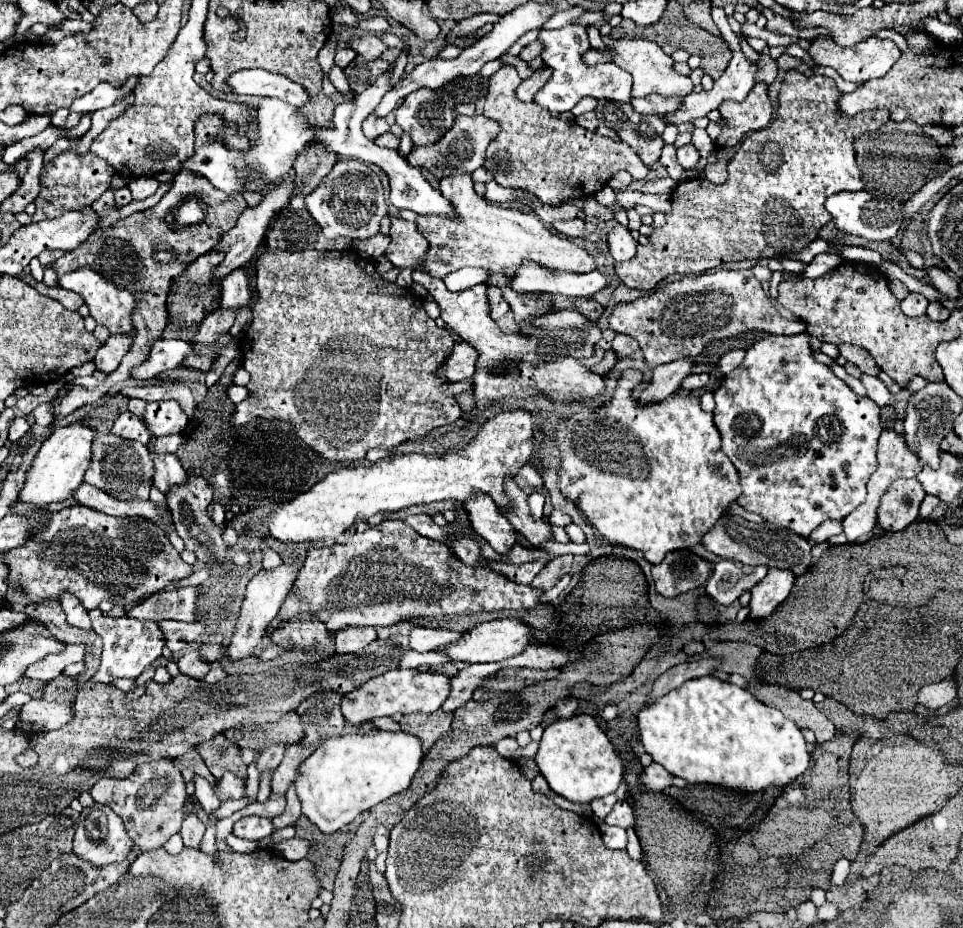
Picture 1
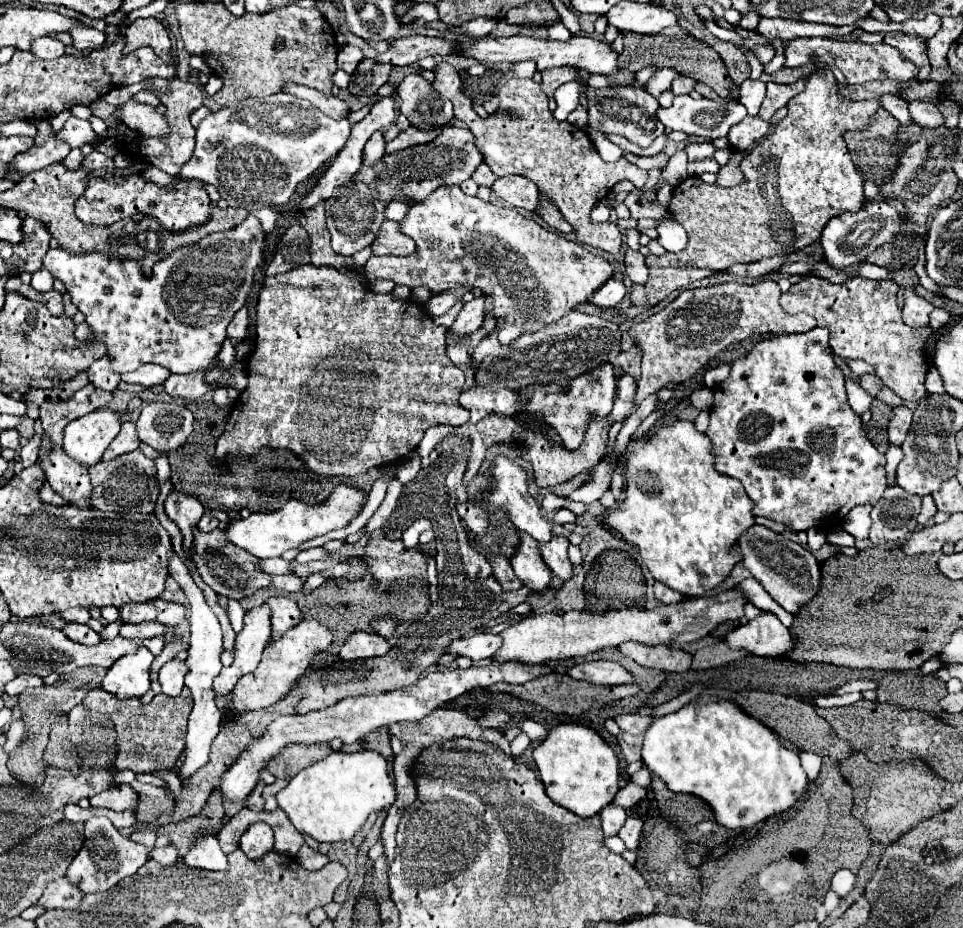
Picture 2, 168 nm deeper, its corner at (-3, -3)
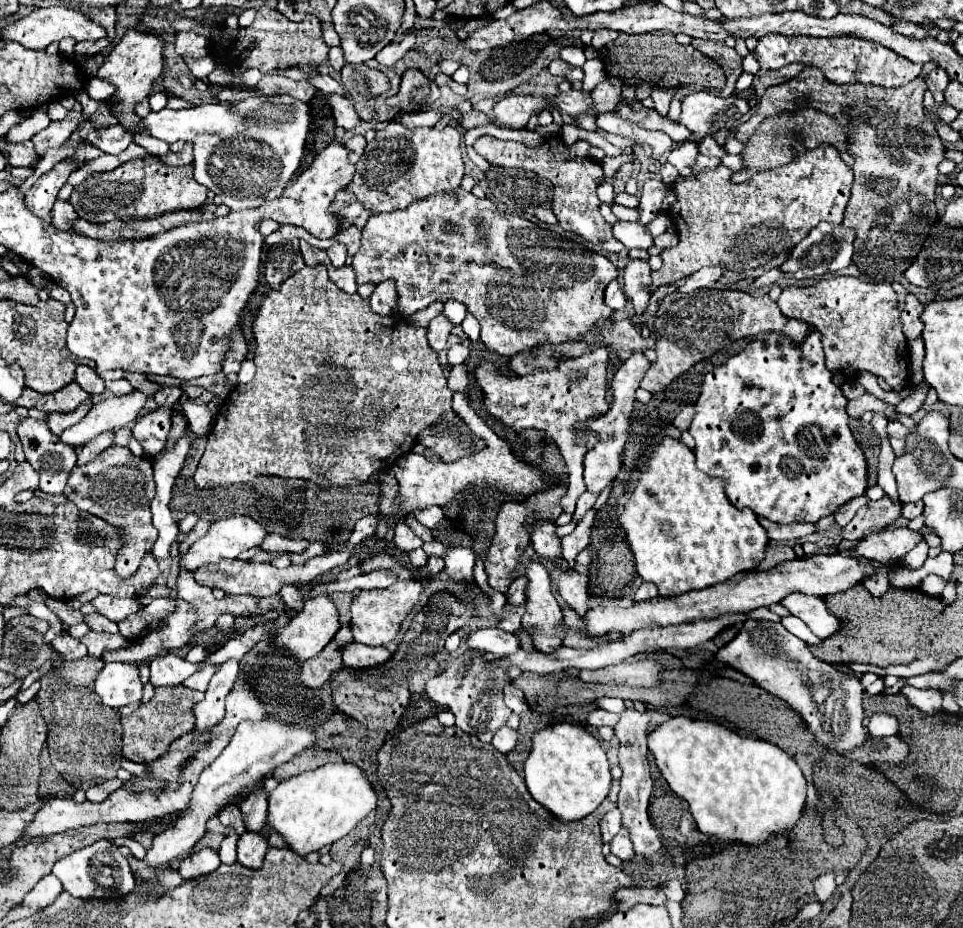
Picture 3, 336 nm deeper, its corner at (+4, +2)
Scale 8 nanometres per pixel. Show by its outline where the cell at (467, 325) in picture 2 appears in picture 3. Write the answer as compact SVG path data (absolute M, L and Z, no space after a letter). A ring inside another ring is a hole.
M442 313L430 321L430 325L426 327L426 331L428 331L426 335L428 335L428 343L434 351L442 351L446 347L446 339L448 339L452 327L454 325Z

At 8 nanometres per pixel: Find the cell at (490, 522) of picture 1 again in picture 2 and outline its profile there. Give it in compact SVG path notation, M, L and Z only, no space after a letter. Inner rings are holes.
M517 530L517 534L519 534L519 544L517 544L513 556L509 558L509 562L515 570L515 576L523 584L527 584L531 590L545 592L549 586L549 580L551 580L551 570L543 562L541 554L537 550L537 542L521 530Z

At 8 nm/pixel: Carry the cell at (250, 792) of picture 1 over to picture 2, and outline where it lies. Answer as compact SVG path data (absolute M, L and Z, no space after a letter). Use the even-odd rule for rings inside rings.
M93 816L93 820L85 822L85 844L73 858L73 862L67 868L67 876L71 882L75 882L85 894L93 892L105 892L111 886L115 886L119 880L133 876L147 858L153 858L163 866L174 864L178 861L177 848L173 844L163 848L147 848L143 844L133 842L131 838L123 836L107 816Z

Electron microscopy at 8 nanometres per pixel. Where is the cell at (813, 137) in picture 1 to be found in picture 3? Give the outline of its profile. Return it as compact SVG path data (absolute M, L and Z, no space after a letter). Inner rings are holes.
M798 139L795 145L797 152L794 161L782 165L778 169L756 173L746 183L732 183L732 171L720 165L714 171L704 171L700 177L686 177L674 183L676 189L676 203L670 209L670 219L678 229L680 243L672 249L662 251L662 269L652 273L652 289L658 289L666 283L690 277L702 267L726 267L730 271L746 271L764 267L774 255L790 251L800 239L808 235L812 227L820 221L828 221L832 225L842 223L846 203L850 199L850 185L852 185L852 171L840 159L836 147L832 145L818 145L812 151L802 149L802 141Z

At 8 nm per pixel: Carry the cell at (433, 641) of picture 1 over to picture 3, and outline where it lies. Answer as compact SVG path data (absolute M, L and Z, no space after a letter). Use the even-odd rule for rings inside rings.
M498 627L480 629L480 631L472 633L466 641L468 641L468 647L482 649L482 651L490 651L494 657L512 655L520 647L520 641L518 641L516 635L506 633L506 631L498 629Z

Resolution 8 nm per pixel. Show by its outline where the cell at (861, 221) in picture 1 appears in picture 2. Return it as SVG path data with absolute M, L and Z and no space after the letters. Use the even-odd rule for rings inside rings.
M871 202L857 212L843 212L833 220L829 220L821 234L821 244L829 266L841 268L841 266L849 266L853 262L865 260L875 248L879 248L885 242L891 242L899 232L901 232L899 212L887 202Z

